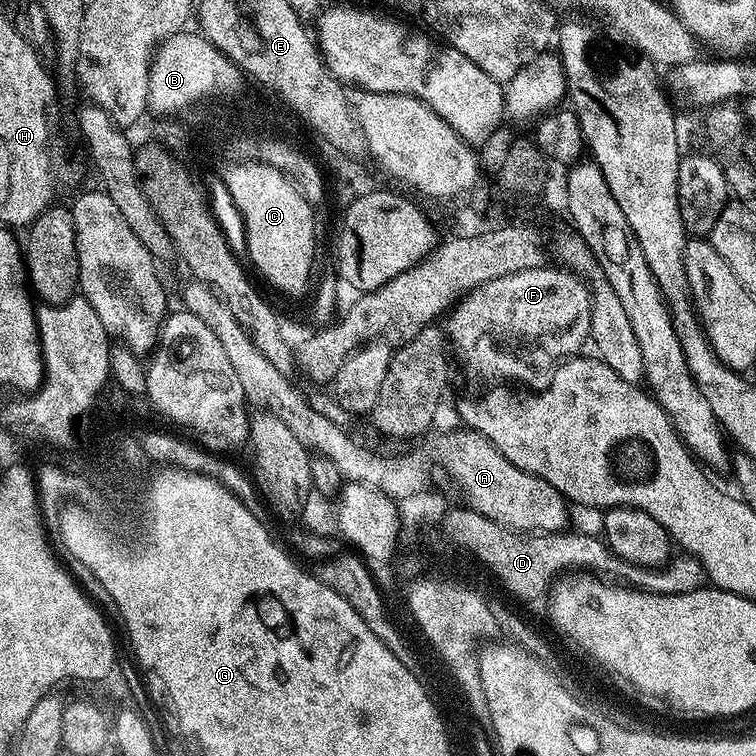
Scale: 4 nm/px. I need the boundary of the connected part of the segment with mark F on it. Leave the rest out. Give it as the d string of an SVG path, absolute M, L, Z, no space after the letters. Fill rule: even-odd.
M545 266L543 268L535 268L534 270L518 270L514 274L506 274L502 278L494 278L490 282L486 282L482 286L472 289L463 300L459 301L451 309L449 324L446 324L447 338L451 341L450 348L458 359L464 363L464 368L472 376L477 376L480 380L504 380L500 382L512 382L508 380L517 380L517 385L523 386L528 390L539 390L544 388L552 381L553 371L560 367L565 358L571 358L581 351L583 344L589 343L592 334L592 318L591 310L593 308L592 293L589 285L579 276L563 267L551 268Z

